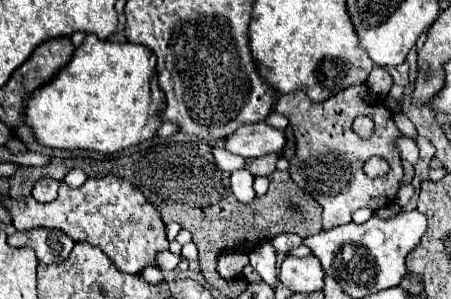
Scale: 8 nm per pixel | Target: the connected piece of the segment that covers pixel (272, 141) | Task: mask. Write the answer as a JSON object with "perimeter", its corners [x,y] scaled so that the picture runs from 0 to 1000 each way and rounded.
{"perimeter":[[[557,411],[530,425],[521,445],[499,458],[499,498],[543,532],[579,525],[592,512],[623,512],[632,485],[632,445],[596,425],[592,411]]]}

